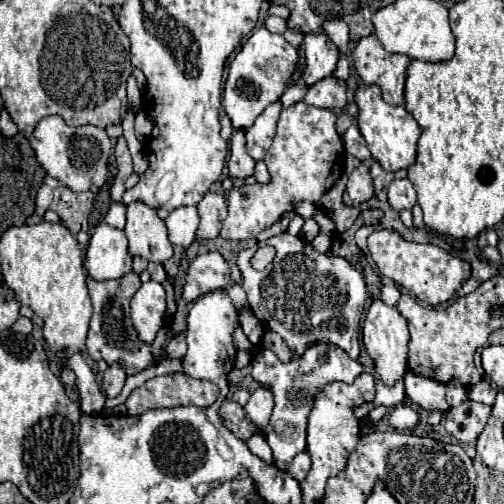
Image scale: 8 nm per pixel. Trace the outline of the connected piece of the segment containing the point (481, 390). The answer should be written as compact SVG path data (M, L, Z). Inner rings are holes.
M480 380L478 384L474 384L470 388L470 398L476 400L476 402L492 406L494 404L494 396L496 396L496 390L492 390L492 386L486 380Z

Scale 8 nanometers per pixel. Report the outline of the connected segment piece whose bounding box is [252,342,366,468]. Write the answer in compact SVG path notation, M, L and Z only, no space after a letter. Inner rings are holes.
M328 342L310 344L304 356L300 356L298 360L290 360L288 364L282 364L276 356L270 356L270 350L260 350L254 354L252 376L262 386L268 386L276 400L270 424L264 430L264 438L272 448L274 464L278 468L288 468L292 458L306 448L306 418L312 410L316 390L336 380L352 384L362 372L366 372L366 366L362 366L358 360L352 360L342 348Z

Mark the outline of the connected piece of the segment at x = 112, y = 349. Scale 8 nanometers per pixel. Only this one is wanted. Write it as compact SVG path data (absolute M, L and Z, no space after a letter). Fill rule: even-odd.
M130 272L122 276L120 280L110 280L110 282L94 282L88 278L88 292L92 298L92 320L90 320L90 330L86 338L86 354L92 360L104 360L108 366L118 364L128 376L138 374L154 364L152 356L152 346L142 342L138 338L138 332L132 326L130 320L130 300L138 290L138 274Z

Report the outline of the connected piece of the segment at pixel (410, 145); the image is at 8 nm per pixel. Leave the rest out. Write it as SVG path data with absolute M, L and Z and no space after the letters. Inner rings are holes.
M362 86L362 88L358 88L356 104L360 108L360 112L358 112L358 128L360 128L362 136L368 142L372 158L378 160L386 172L396 172L396 170L412 166L414 160L416 160L416 146L418 146L418 138L420 138L420 126L406 112L406 108L386 104L382 100L382 94L380 94L378 86Z

